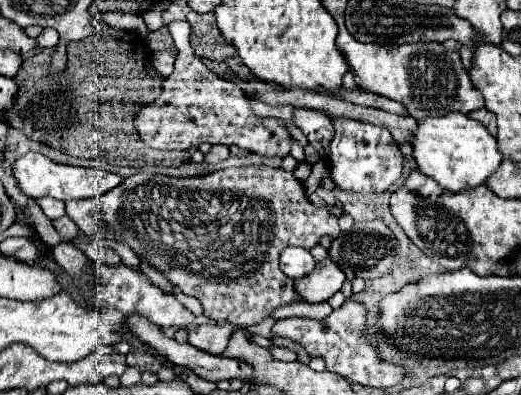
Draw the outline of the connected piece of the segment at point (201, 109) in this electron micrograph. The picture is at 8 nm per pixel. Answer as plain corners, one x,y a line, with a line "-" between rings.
186,19
170,21
168,31
178,47
174,73
166,79
160,97
142,105
134,117
140,139
152,149
194,149
200,143
238,145
258,155
286,157
290,153
290,133
282,119
256,117
242,89
228,79
212,73
190,47
190,23

